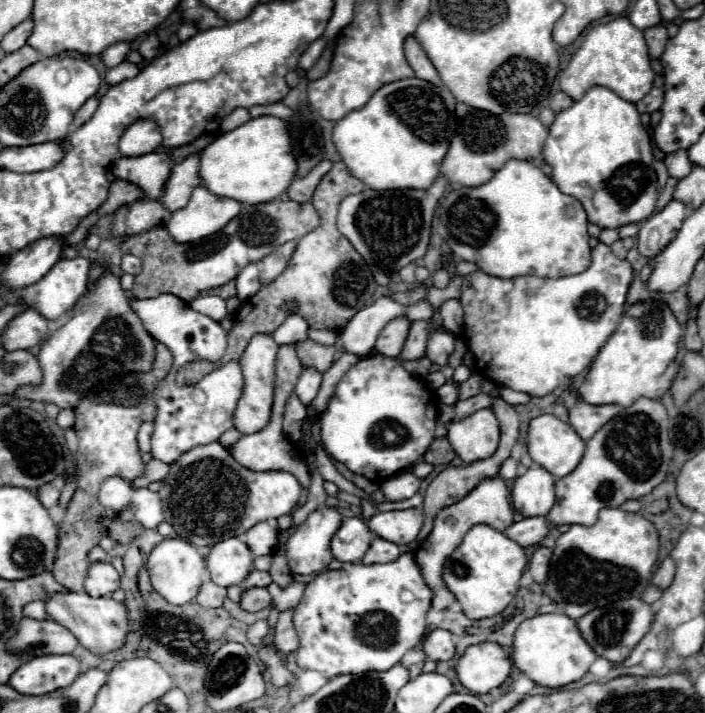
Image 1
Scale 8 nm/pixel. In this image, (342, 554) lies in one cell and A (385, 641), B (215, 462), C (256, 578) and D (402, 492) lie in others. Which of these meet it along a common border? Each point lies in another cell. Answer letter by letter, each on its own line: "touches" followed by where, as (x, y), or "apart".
A: touches (353, 562)
B: apart
C: apart
D: apart

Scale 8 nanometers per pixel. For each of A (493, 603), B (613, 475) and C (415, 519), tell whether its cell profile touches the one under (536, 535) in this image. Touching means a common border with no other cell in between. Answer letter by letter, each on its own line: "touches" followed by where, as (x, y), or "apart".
A: touches (513, 540)
B: touches (547, 521)
C: apart

